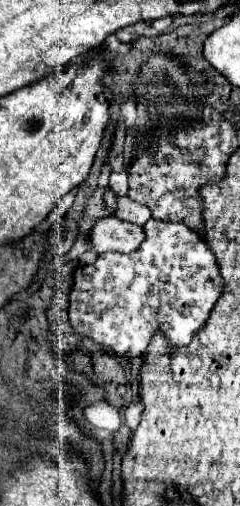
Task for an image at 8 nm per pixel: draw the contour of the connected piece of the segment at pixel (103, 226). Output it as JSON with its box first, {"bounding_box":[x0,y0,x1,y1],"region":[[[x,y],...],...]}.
{"bounding_box":[90,216,144,254],"region":[[[116,216],[100,218],[90,232],[90,242],[98,254],[106,250],[134,252],[144,240],[144,230],[136,224],[124,222]]]}

